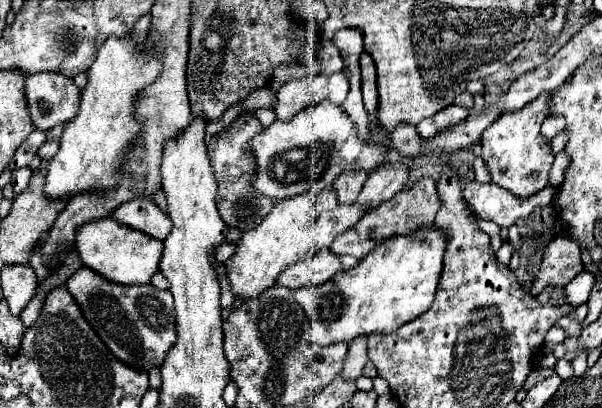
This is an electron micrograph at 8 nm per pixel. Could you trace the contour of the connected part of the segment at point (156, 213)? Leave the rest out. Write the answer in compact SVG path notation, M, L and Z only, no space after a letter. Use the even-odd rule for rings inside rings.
M129 200L111 212L111 216L135 230L141 230L157 240L165 240L171 230L171 220L151 200Z

